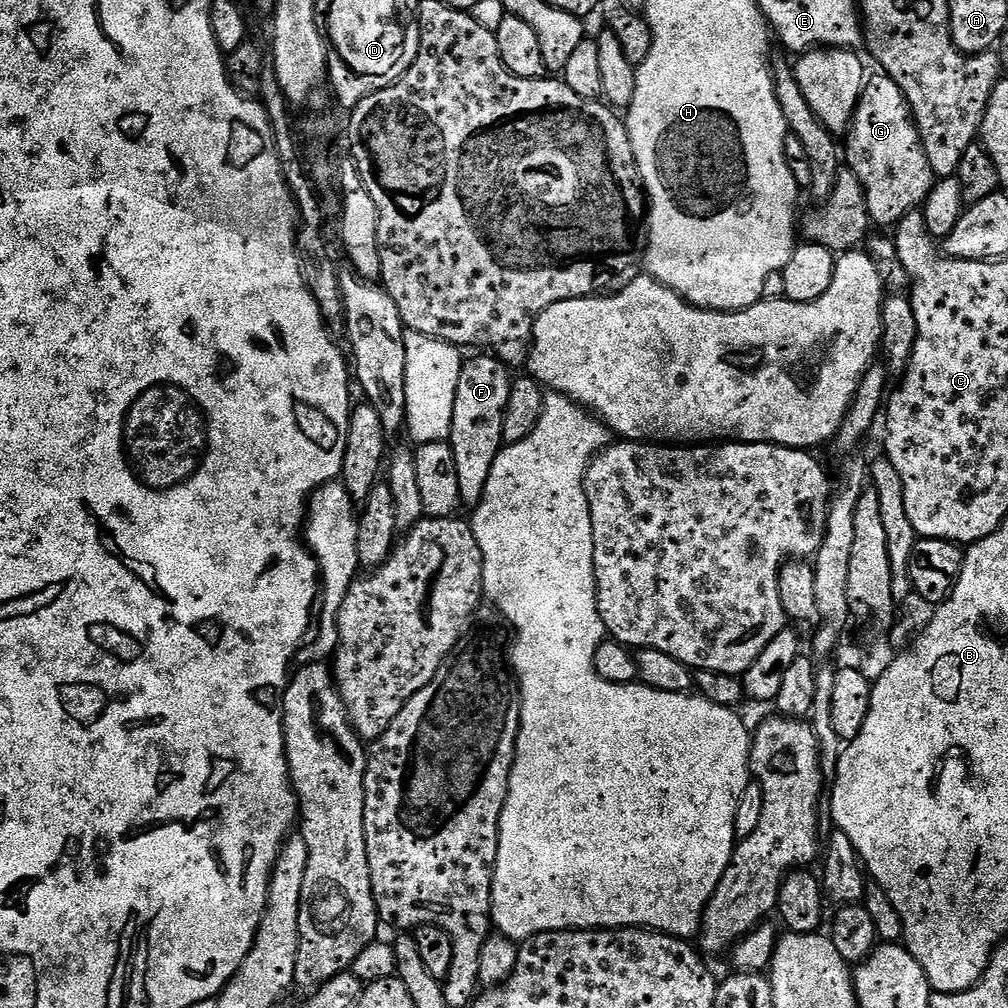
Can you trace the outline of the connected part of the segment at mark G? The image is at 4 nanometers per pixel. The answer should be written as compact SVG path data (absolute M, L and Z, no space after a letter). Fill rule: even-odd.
M877 74L867 77L864 93L860 95L860 105L856 107L856 113L852 116L852 126L846 133L846 164L851 175L860 179L869 217L875 223L877 220L880 224L895 226L906 213L919 209L928 197L928 191L934 183L932 167L924 153L924 143L920 141L920 131L912 119L912 109L908 106L908 100L902 94L898 82L894 82L888 76Z

